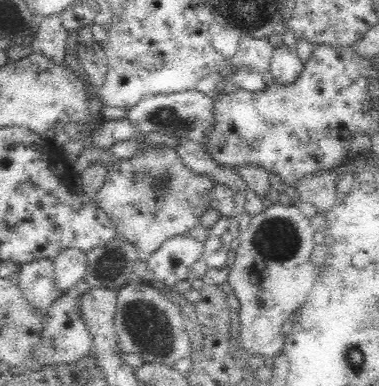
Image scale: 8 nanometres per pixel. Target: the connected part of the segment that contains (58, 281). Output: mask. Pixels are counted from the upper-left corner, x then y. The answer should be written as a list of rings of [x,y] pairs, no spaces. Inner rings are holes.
[[[64,248],[53,258],[53,274],[55,286],[61,294],[73,288],[85,276],[87,270],[87,255],[77,248]]]

